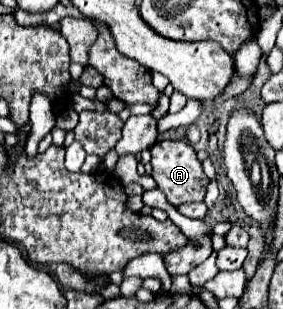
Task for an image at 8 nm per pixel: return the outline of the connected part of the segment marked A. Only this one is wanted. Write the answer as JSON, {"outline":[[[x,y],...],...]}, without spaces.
{"outline":[[[160,141],[150,147],[152,153],[152,177],[158,183],[158,189],[166,195],[168,203],[178,207],[180,203],[202,201],[206,195],[206,185],[210,183],[202,171],[200,161],[196,159],[196,151],[186,141]]]}

